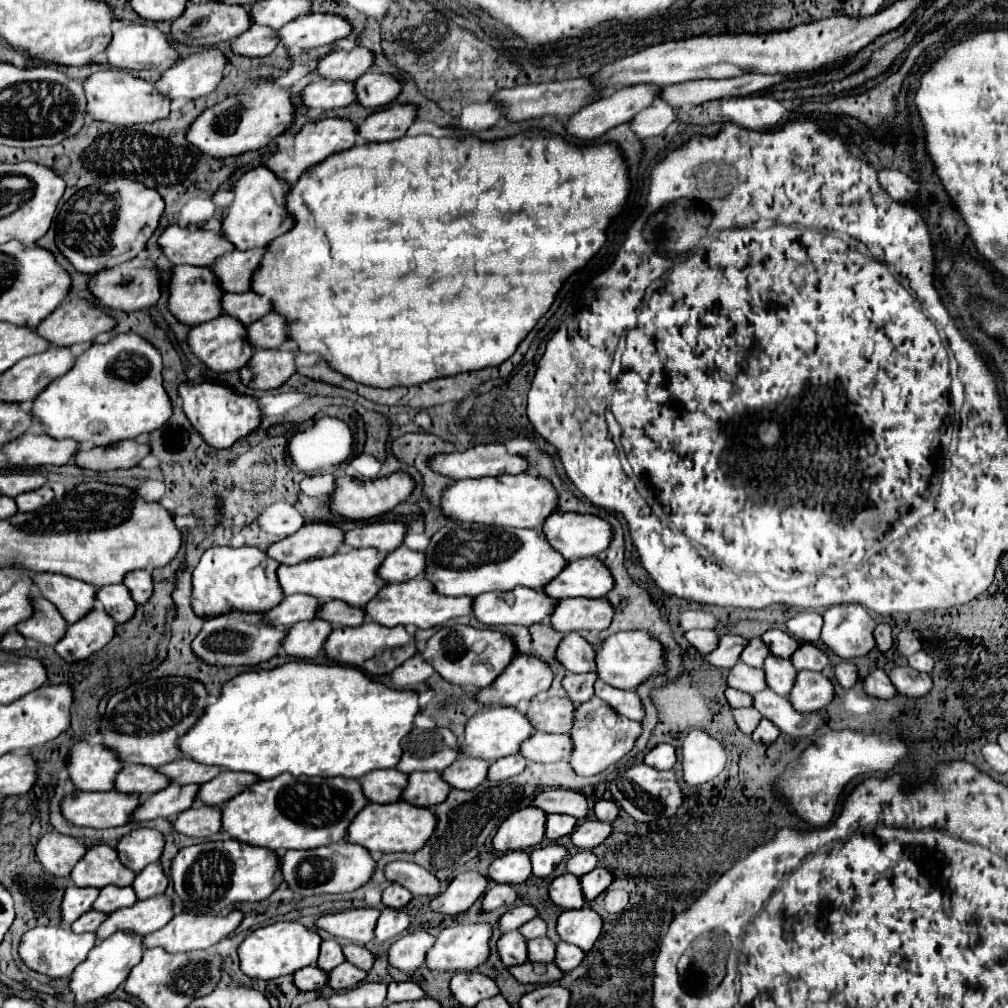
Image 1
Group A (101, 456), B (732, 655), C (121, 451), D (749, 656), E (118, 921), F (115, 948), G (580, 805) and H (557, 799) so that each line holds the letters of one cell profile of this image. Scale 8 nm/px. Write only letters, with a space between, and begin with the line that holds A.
A C
B
D
E
F
G H

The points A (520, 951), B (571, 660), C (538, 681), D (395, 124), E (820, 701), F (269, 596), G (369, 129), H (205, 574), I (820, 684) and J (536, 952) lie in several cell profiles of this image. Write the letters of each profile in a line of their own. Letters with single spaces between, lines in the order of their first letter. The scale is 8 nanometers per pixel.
A
B
C
D G
E I
F H
J

